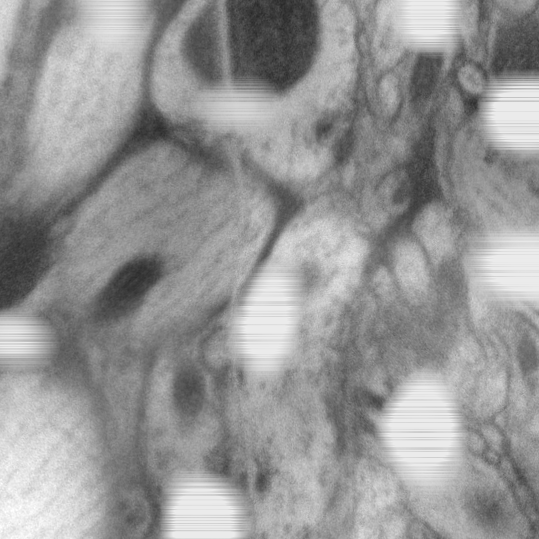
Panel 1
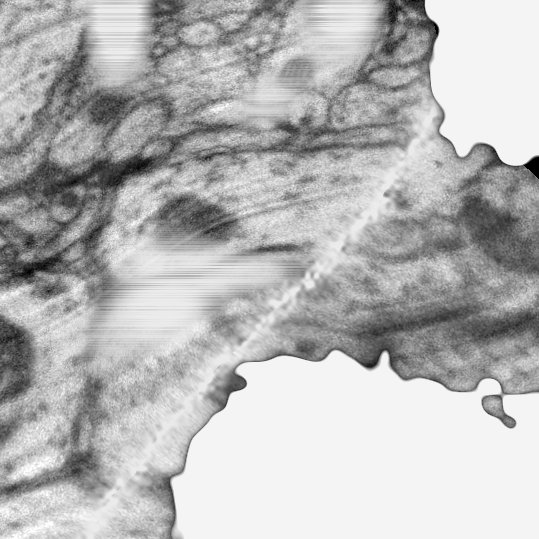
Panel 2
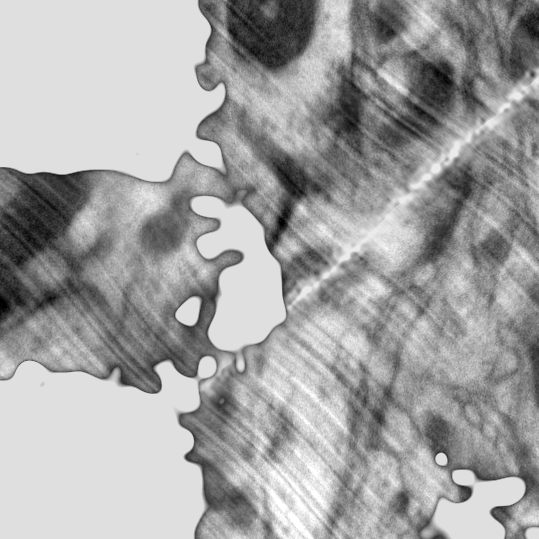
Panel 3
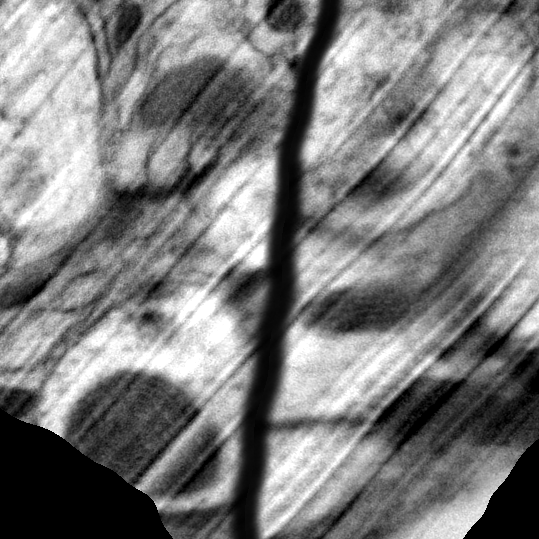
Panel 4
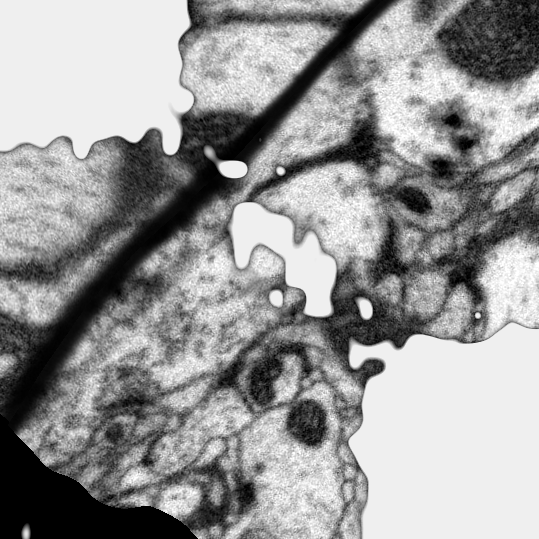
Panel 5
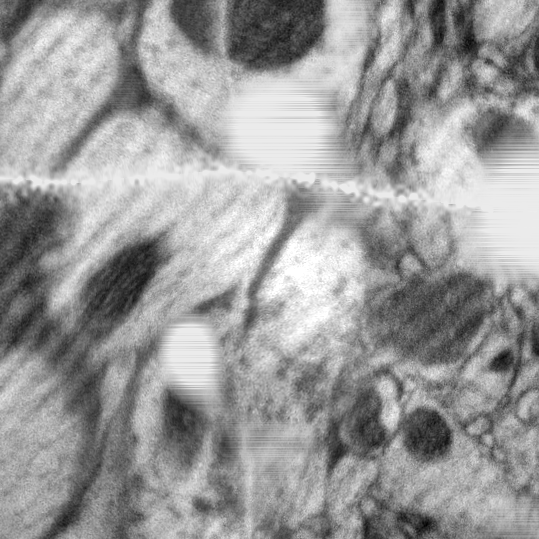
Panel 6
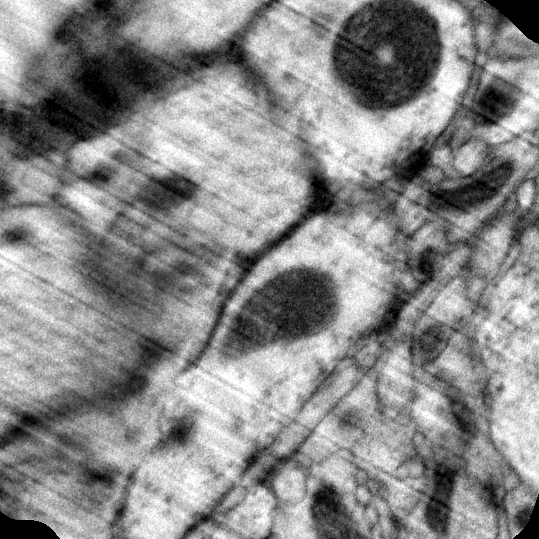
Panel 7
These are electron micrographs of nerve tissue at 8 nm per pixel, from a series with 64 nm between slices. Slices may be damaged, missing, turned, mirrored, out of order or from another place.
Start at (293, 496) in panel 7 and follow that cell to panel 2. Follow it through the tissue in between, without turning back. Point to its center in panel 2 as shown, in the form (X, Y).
(307, 109)

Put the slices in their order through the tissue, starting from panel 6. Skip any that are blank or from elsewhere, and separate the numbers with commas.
6, 5, 4, 1, 2, 3, 7

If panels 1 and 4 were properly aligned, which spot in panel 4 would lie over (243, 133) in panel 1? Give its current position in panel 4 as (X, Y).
(223, 377)

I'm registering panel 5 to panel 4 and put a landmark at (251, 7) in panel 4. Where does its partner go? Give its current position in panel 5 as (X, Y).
(336, 427)

